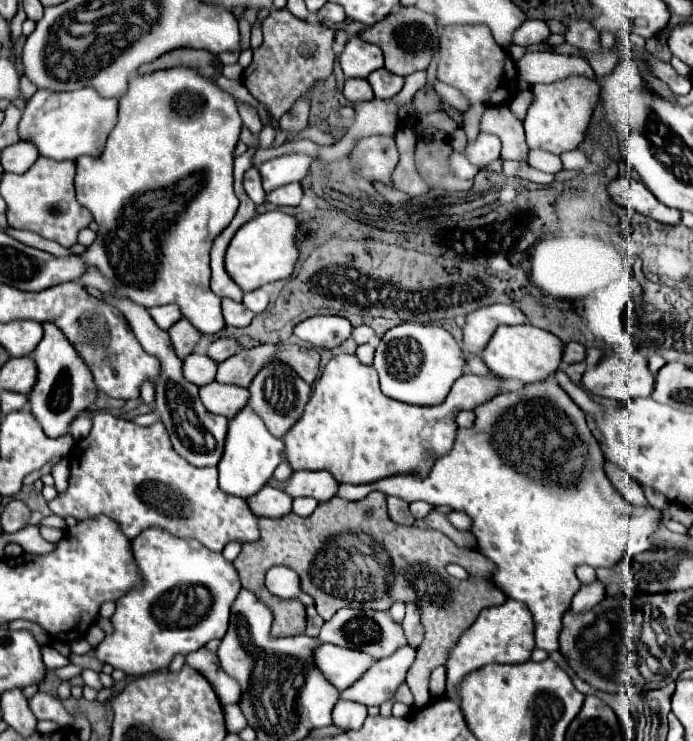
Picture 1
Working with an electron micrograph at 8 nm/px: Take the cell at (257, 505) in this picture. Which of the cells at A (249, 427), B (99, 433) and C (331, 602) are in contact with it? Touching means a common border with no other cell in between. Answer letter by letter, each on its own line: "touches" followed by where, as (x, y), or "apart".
A: touches (257, 492)
B: touches (251, 509)
C: touches (270, 517)

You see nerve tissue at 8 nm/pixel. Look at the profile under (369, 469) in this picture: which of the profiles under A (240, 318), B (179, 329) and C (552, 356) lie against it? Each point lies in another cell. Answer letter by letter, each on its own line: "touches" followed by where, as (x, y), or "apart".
A: apart
B: apart
C: touches (499, 377)

